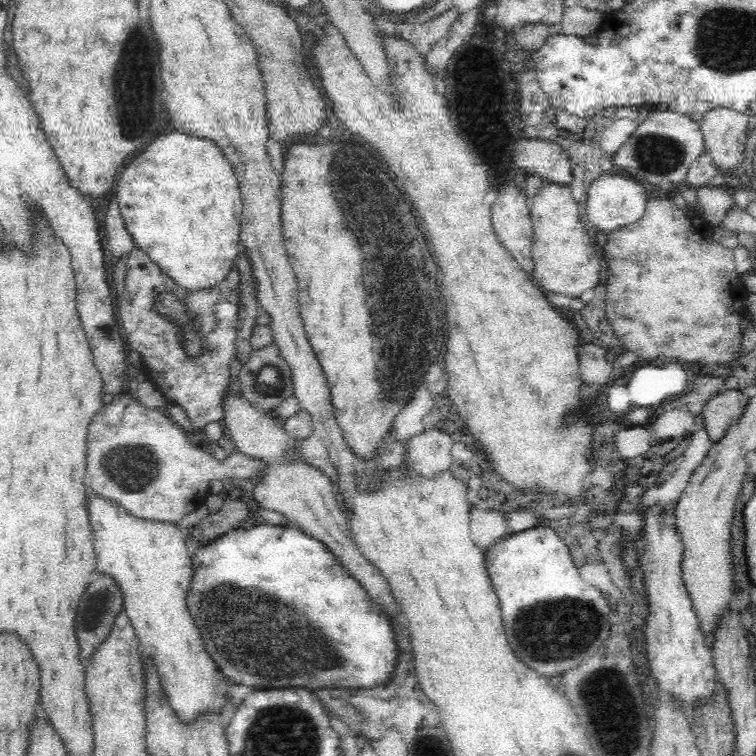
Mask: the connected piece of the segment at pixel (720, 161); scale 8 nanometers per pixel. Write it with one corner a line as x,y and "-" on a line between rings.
727,107
708,110
698,122
706,152
718,169
740,169
744,161
748,116

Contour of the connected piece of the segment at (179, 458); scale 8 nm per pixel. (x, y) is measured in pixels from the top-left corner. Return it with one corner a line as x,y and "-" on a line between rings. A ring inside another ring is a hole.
123,395
116,396
113,402
104,405
91,418
86,437
85,484
88,491
102,500
115,504
138,520
177,523
182,516
194,512
210,494
210,482
224,478
254,478
260,482
262,474
268,470
268,462
254,459
238,451
217,460
211,452
196,449
191,445
189,434
171,421
160,408
151,409

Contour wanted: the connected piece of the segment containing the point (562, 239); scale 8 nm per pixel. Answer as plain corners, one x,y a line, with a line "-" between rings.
549,183
542,186
540,192
530,202
530,214
533,224
531,253
534,272
534,276
531,277
536,280
535,286
544,288
546,292
578,298
586,290
598,286
598,276
600,276
600,270
602,270
602,256
598,254
598,251
594,250
594,246
590,242
590,236
588,236
588,232
586,232
586,228
584,228
580,220
577,202
572,196
569,186

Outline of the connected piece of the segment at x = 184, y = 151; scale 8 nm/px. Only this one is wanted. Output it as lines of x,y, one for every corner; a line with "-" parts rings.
186,132
158,136
136,160
132,160
122,170
115,181
115,191
122,218
135,246
144,250
184,290
211,287
234,268
243,204
233,167
225,158
223,150
212,140
190,136

